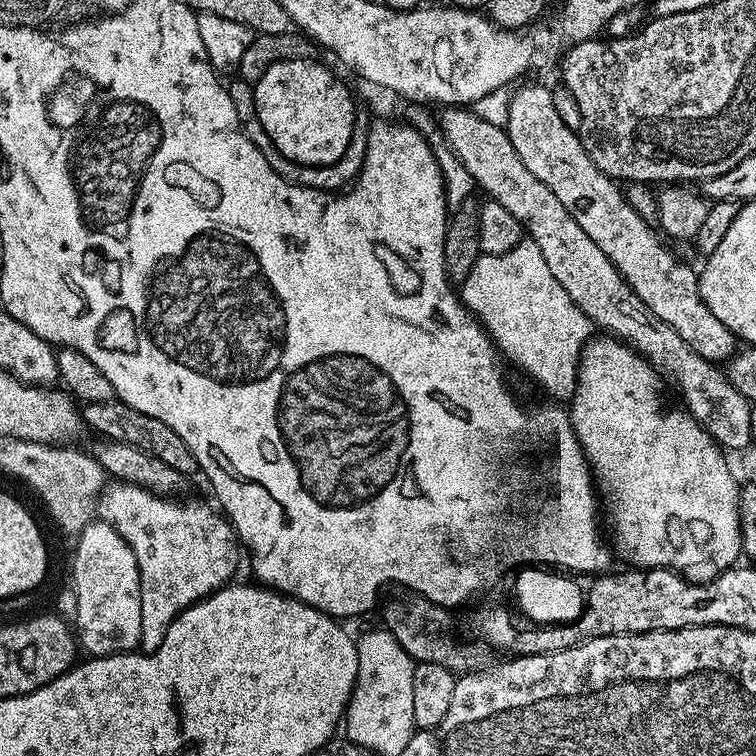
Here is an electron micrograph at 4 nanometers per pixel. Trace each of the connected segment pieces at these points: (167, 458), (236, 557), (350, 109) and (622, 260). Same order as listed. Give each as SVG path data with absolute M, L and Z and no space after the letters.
M113 398L110 402L94 402L84 404L82 408L82 420L96 432L101 432L101 437L109 441L134 446L154 458L166 462L170 470L178 470L185 478L191 477L191 472L197 471L194 454L190 454L190 446L166 426L166 422L158 422L158 418L150 418L150 414L142 414L142 410L134 410L134 406L126 406L121 400Z
M112 482L100 491L96 501L95 515L121 535L137 559L141 580L141 638L138 647L141 652L158 650L158 646L162 646L162 638L166 638L170 622L174 622L182 610L205 600L209 594L229 583L235 577L232 575L240 564L240 556L242 560L242 545L236 538L236 532L211 503L176 499L180 498L158 496L134 484Z
M289 58L274 62L266 69L251 89L252 100L256 103L258 126L266 130L268 140L287 160L301 166L319 166L333 164L346 154L346 146L350 146L352 131L356 125L358 105L352 101L352 92L327 68L316 60L305 58Z
M528 84L516 93L513 91L508 101L506 131L526 170L530 170L538 182L546 182L546 186L554 190L558 202L570 210L570 218L574 218L574 222L586 230L594 246L610 258L621 278L632 287L632 293L648 311L666 322L666 326L670 326L670 330L674 330L694 354L713 362L731 360L738 351L738 337L710 314L700 296L697 269L683 264L667 248L669 245L661 239L657 229L640 216L634 206L630 206L621 185L594 166L578 132L562 122L561 115L554 108L552 93L551 87Z

